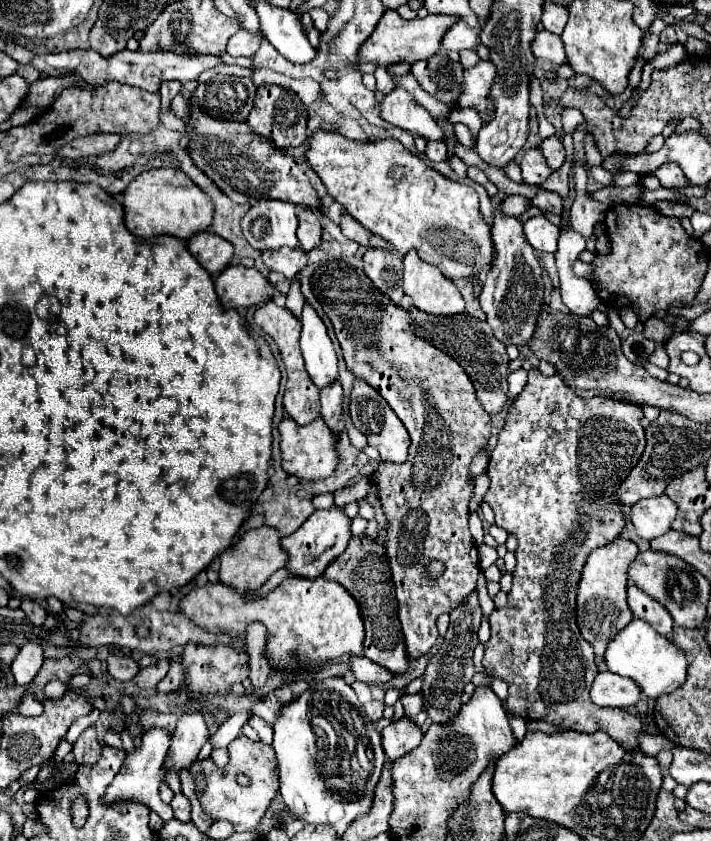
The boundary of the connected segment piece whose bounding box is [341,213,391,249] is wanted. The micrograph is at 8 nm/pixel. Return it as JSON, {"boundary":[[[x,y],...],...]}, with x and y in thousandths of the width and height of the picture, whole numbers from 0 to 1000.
{"boundary":[[[482,256],[482,263],[480,263],[480,275],[485,282],[496,284],[499,289],[511,291],[511,294],[550,294],[550,289],[533,284],[530,279],[525,279],[522,275],[516,275],[511,268],[505,268],[494,256]]]}

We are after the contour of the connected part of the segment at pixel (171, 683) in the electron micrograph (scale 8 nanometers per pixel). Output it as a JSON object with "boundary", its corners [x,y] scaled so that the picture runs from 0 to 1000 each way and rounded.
{"boundary":[[[239,785],[239,795],[235,804],[221,815],[221,820],[235,825],[241,822],[248,822],[260,816],[259,797],[255,790],[245,785]]]}

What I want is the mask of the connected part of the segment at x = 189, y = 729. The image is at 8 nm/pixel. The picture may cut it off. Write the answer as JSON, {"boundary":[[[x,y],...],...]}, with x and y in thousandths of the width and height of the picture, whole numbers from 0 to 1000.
{"boundary":[[[283,845],[257,848],[243,872],[243,881],[235,900],[235,914],[246,914],[252,919],[257,912],[269,910],[277,902],[283,888],[291,883],[294,874],[297,872],[291,867],[291,860]]]}

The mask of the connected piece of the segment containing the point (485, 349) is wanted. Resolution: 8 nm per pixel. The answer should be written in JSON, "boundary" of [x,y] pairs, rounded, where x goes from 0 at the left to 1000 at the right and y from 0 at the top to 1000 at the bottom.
{"boundary":[[[581,363],[572,365],[572,370],[575,370],[575,377],[578,377],[578,396],[586,398],[589,403],[603,405],[606,410],[626,417],[629,422],[634,422],[662,448],[665,460],[671,465],[671,474],[677,477],[682,489],[688,493],[705,491],[710,479],[713,479],[713,434],[716,434],[716,424],[713,424],[710,410],[702,408],[693,401],[691,389],[682,382],[660,377],[657,372],[629,375],[629,377],[623,377],[623,375],[598,377],[598,372],[589,370]]]}

